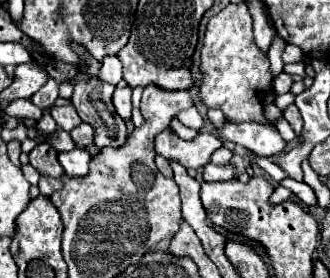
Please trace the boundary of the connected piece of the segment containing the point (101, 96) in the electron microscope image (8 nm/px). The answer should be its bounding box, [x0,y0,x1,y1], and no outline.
[71,43,127,147]

